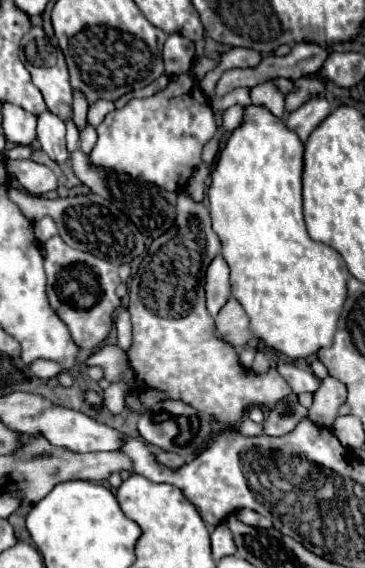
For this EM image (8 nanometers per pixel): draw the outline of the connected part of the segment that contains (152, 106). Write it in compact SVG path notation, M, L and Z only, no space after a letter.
M190 75L170 79L168 87L148 99L132 99L124 109L116 109L106 115L98 125L98 141L90 151L90 159L96 167L126 173L130 177L154 183L166 191L182 191L192 169L202 161L202 147L214 137L216 121L208 99L202 95L198 83Z

